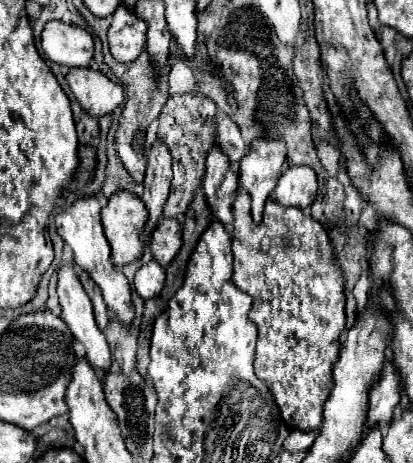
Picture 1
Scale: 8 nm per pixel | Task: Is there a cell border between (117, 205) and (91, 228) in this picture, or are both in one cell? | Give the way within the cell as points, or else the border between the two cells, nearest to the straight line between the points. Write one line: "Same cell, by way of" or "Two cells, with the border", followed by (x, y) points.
Two cells, with the border (103, 206), (100, 212), (101, 223), (106, 240), (110, 244), (111, 261), (112, 264), (122, 268)

